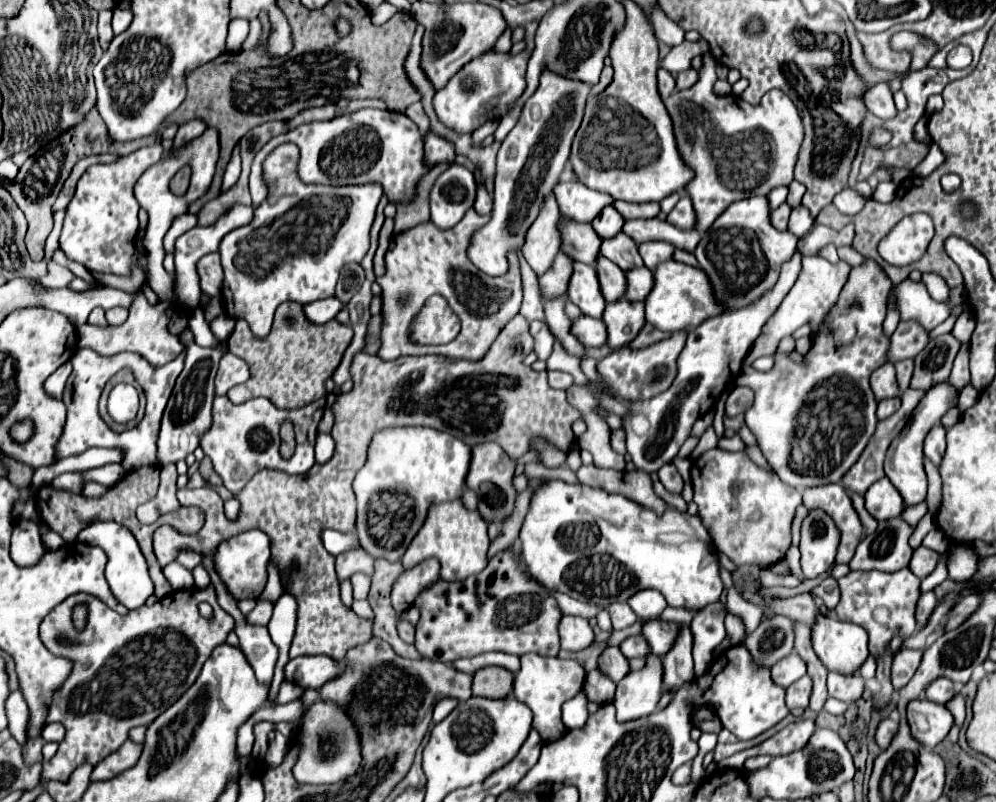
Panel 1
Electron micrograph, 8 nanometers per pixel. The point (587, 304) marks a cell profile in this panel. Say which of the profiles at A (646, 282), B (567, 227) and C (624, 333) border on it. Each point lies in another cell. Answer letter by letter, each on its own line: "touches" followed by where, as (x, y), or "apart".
A: apart
B: touches (584, 262)
C: touches (603, 309)

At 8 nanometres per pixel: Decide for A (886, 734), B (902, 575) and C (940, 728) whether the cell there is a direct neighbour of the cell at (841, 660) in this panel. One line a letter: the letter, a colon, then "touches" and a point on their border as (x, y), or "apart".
A: apart
B: touches (857, 625)
C: apart

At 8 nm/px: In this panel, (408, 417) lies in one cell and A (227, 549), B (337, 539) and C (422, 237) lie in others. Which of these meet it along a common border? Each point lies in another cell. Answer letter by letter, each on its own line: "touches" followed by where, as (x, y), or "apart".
A: touches (269, 539)
B: touches (333, 529)
C: touches (449, 356)

